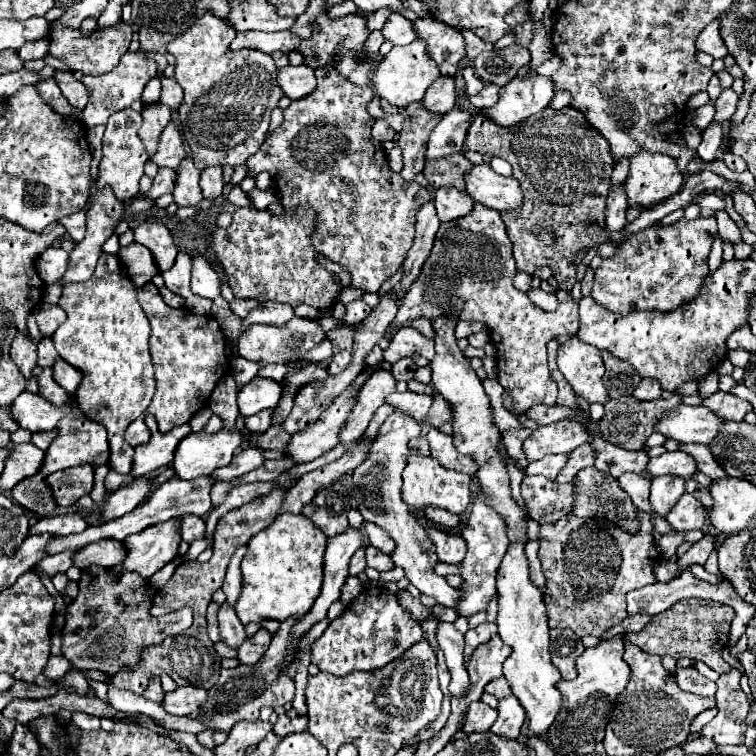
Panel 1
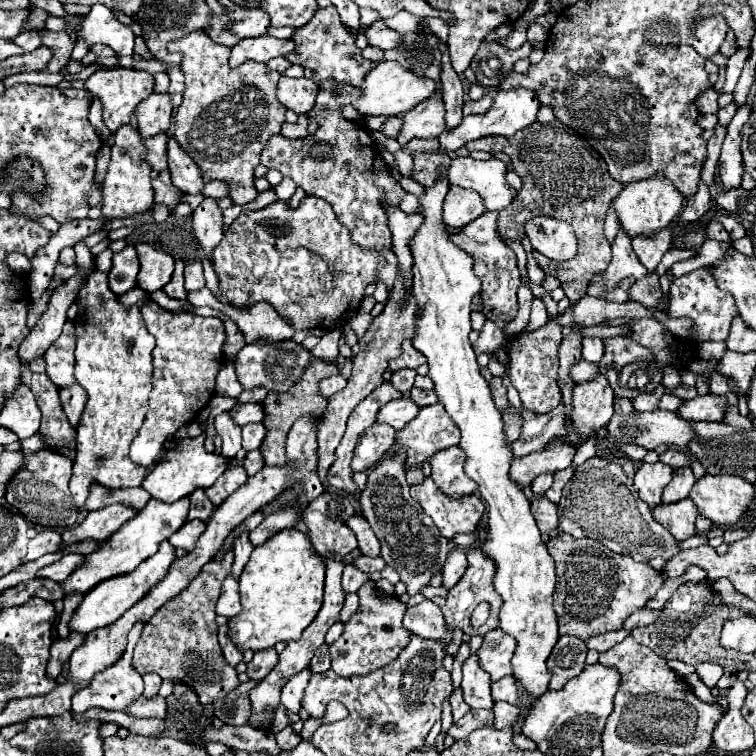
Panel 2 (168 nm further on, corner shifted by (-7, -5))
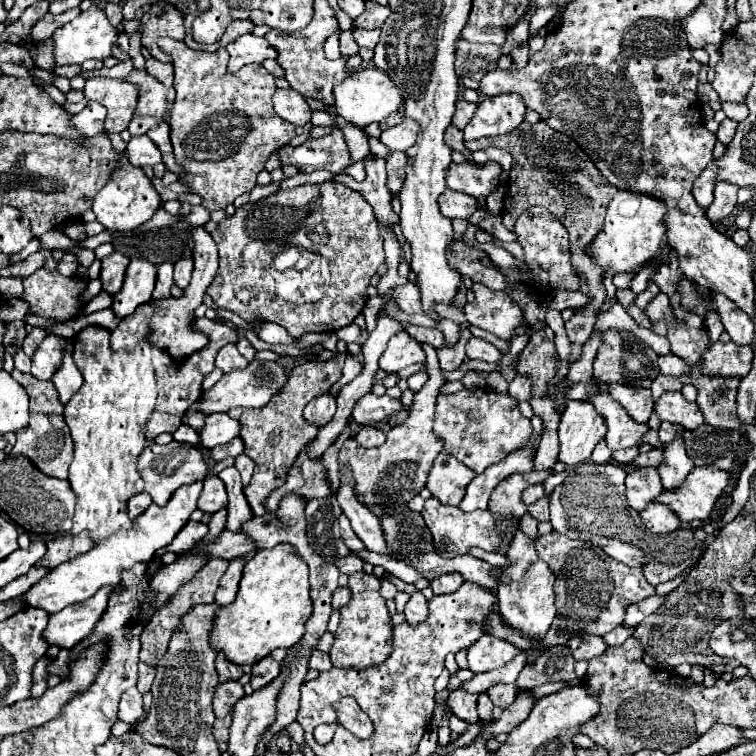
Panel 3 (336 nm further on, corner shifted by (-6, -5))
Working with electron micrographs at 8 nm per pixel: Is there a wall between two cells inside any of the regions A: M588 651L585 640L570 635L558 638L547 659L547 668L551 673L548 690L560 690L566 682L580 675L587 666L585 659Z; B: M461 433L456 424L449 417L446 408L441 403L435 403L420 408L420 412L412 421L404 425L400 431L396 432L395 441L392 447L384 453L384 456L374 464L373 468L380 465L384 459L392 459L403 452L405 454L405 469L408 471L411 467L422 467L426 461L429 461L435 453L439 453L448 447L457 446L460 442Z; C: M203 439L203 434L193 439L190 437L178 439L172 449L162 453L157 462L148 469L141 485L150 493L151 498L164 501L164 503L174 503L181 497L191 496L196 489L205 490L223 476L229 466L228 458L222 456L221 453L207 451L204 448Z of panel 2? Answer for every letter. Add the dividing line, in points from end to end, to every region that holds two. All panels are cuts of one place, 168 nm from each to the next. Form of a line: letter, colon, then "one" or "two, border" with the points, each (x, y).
A: one
B: one
C: one

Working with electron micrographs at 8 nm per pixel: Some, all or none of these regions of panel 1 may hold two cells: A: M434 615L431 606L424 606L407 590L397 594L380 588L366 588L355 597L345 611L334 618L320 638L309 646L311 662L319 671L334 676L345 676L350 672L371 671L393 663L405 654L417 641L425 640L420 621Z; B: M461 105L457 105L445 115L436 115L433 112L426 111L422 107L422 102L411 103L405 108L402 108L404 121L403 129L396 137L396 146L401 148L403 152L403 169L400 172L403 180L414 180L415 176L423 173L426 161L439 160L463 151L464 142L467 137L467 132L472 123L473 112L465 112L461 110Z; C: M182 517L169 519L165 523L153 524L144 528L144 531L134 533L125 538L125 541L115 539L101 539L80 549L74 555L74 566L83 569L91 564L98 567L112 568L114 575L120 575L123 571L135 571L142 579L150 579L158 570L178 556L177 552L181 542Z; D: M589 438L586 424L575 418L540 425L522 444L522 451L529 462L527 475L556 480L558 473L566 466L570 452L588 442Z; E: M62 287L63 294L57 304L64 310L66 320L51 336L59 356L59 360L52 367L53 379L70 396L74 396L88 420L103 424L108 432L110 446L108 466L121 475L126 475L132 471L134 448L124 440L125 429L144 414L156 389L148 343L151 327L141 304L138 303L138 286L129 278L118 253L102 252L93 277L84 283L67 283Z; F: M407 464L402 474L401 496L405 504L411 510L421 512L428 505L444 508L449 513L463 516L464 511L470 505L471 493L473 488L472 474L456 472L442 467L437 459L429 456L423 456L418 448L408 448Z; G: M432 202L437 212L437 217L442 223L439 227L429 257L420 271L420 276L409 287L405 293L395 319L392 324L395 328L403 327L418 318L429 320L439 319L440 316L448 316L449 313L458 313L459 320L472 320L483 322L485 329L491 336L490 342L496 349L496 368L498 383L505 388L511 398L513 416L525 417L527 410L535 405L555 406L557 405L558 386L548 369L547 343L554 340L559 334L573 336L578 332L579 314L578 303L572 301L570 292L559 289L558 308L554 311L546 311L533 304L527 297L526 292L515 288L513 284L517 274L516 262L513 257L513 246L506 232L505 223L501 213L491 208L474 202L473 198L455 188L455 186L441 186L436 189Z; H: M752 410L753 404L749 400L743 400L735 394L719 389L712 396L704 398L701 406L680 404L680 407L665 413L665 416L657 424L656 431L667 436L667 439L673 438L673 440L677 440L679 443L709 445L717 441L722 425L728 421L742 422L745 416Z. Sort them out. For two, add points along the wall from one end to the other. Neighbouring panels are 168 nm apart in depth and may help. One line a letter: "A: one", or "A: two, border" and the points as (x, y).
A: two, border (396, 594), (397, 602), (419, 621)
B: two, border (443, 115), (428, 135), (424, 152), (426, 160)
C: two, border (124, 541), (125, 557), (120, 564), (112, 568)
D: two, border (567, 455), (547, 454), (540, 459), (529, 462)
E: two, border (59, 357), (76, 367), (82, 374), (82, 380), (76, 388), (74, 395)
F: one
G: two, border (474, 202), (470, 211), (463, 217), (442, 223)
H: two, border (701, 405), (708, 407), (726, 421)

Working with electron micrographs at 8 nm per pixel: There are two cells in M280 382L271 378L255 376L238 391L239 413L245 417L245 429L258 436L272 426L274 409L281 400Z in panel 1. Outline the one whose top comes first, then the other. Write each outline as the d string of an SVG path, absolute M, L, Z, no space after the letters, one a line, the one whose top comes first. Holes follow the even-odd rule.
M257 375L238 391L239 413L247 417L265 409L275 409L281 396L280 382Z
M265 409L265 411L257 412L253 416L245 417L245 429L253 433L253 436L258 436L272 426L274 409Z

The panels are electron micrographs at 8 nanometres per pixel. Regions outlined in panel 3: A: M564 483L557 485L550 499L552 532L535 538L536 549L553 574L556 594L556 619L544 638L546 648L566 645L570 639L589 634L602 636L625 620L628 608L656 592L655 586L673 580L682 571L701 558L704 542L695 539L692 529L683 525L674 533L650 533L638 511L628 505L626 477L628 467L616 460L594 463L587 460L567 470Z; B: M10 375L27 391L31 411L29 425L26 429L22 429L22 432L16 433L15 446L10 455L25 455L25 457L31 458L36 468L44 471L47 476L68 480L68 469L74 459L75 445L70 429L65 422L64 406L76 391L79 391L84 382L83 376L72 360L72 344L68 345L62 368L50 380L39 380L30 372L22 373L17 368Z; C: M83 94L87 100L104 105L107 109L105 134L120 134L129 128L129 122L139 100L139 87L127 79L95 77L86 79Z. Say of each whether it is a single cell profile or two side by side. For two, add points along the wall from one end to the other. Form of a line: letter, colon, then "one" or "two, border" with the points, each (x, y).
A: two, border (552, 531), (592, 542), (628, 566), (638, 566), (644, 577), (654, 586)
B: two, border (50, 380), (57, 393), (63, 406)
C: one

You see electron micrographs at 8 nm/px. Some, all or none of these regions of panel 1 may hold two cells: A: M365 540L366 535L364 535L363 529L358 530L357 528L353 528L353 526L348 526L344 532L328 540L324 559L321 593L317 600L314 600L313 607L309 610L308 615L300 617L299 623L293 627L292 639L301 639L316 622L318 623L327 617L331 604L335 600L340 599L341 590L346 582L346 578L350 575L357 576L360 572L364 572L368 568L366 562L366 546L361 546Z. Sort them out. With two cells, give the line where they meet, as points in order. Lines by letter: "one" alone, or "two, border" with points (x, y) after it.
A: two, border (361, 547), (349, 560), (349, 575)

